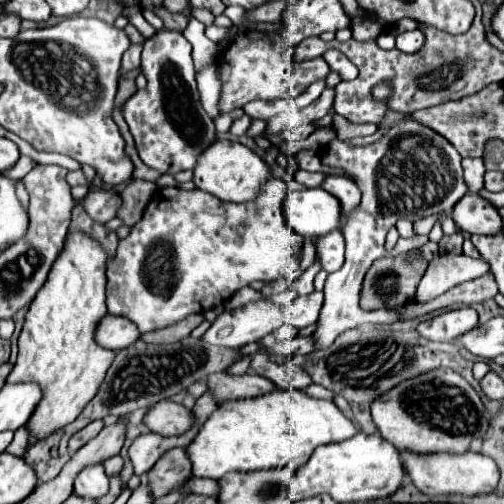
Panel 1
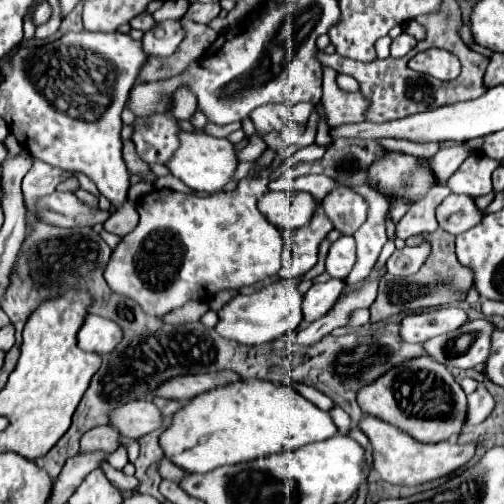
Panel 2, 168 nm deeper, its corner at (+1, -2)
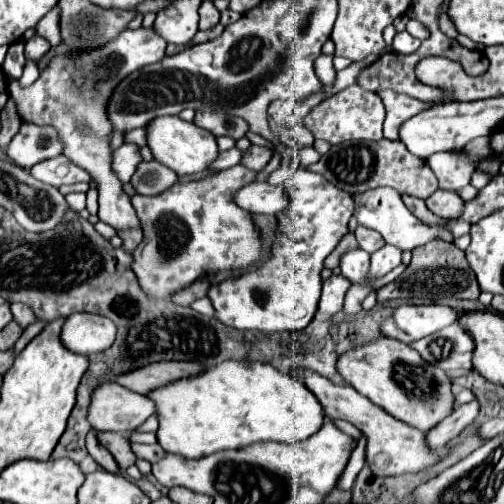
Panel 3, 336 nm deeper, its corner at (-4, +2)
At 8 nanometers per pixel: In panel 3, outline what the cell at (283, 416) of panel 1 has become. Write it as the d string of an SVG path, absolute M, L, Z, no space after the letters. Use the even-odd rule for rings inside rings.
M228 360L200 376L158 388L148 398L156 402L160 446L184 458L204 458L266 440L300 442L324 424L324 410L316 396L294 376L262 362Z

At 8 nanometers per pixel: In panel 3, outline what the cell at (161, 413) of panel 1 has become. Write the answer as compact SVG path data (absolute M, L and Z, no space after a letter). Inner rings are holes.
M102 384L92 394L88 422L94 430L130 434L156 412L154 400L140 396L120 384Z

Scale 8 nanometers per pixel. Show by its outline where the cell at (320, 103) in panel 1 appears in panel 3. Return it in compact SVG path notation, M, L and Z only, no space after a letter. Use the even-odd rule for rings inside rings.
M250 146L246 152L244 152L244 158L242 158L242 162L240 164L244 164L244 166L248 166L250 170L262 170L268 162L270 162L270 158L272 158L272 148L266 148L266 146Z

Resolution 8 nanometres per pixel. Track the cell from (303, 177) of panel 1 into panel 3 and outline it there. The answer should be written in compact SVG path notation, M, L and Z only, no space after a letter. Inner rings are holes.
M298 168L294 176L284 182L284 186L292 204L288 212L278 216L280 228L272 256L258 270L252 270L236 280L214 284L208 292L208 298L216 308L216 318L226 326L238 330L258 330L258 332L294 332L306 328L318 308L318 298L322 288L320 272L324 268L324 258L348 232L348 220L352 216L352 196L350 192L344 192L342 188L336 188L334 184L324 180L324 176L308 172L304 168Z

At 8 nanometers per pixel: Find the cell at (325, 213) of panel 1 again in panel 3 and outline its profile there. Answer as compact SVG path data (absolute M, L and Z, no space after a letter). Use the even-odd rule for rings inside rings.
M252 182L236 192L234 198L240 208L252 214L272 214L278 216L280 212L288 210L288 196L284 196L284 186L268 184L268 182Z

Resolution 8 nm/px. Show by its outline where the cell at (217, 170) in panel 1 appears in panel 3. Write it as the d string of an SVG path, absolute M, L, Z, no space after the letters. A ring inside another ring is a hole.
M162 116L148 124L148 146L154 158L174 170L180 176L192 176L210 168L210 164L218 158L216 136L194 122L186 122L180 116Z

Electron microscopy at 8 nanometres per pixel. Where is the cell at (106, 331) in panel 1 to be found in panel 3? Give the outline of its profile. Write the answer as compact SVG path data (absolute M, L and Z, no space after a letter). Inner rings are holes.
M70 314L62 330L62 342L76 354L108 350L116 340L116 324L100 314Z

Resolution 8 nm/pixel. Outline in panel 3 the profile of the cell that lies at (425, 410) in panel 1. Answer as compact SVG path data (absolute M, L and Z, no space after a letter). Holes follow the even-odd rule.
M382 338L366 346L348 350L340 356L338 370L352 388L370 398L376 406L422 432L432 430L440 420L454 412L450 376L434 364L424 362L424 358L414 348L400 340Z

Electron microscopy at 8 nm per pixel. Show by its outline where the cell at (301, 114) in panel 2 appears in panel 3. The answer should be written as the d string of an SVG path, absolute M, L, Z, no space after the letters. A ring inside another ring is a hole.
M304 146L304 148L298 152L298 156L300 156L302 166L308 166L308 164L314 164L314 162L320 160L320 154L314 150L314 146Z

